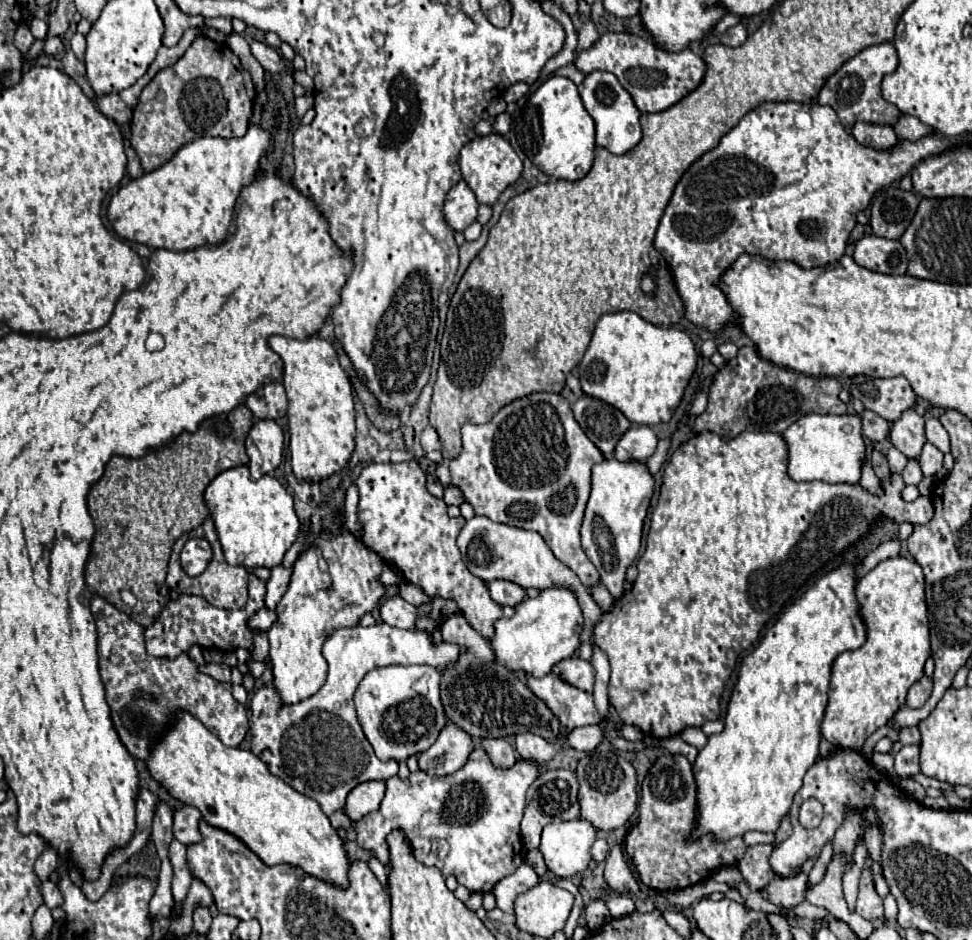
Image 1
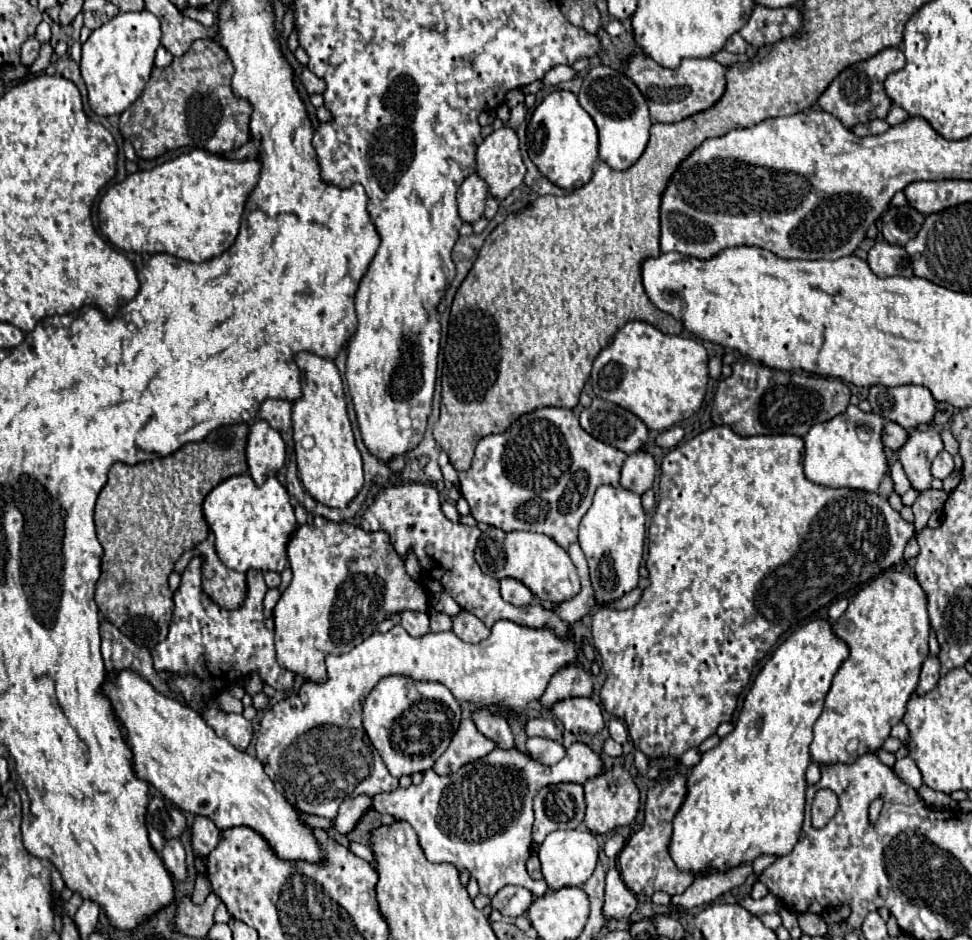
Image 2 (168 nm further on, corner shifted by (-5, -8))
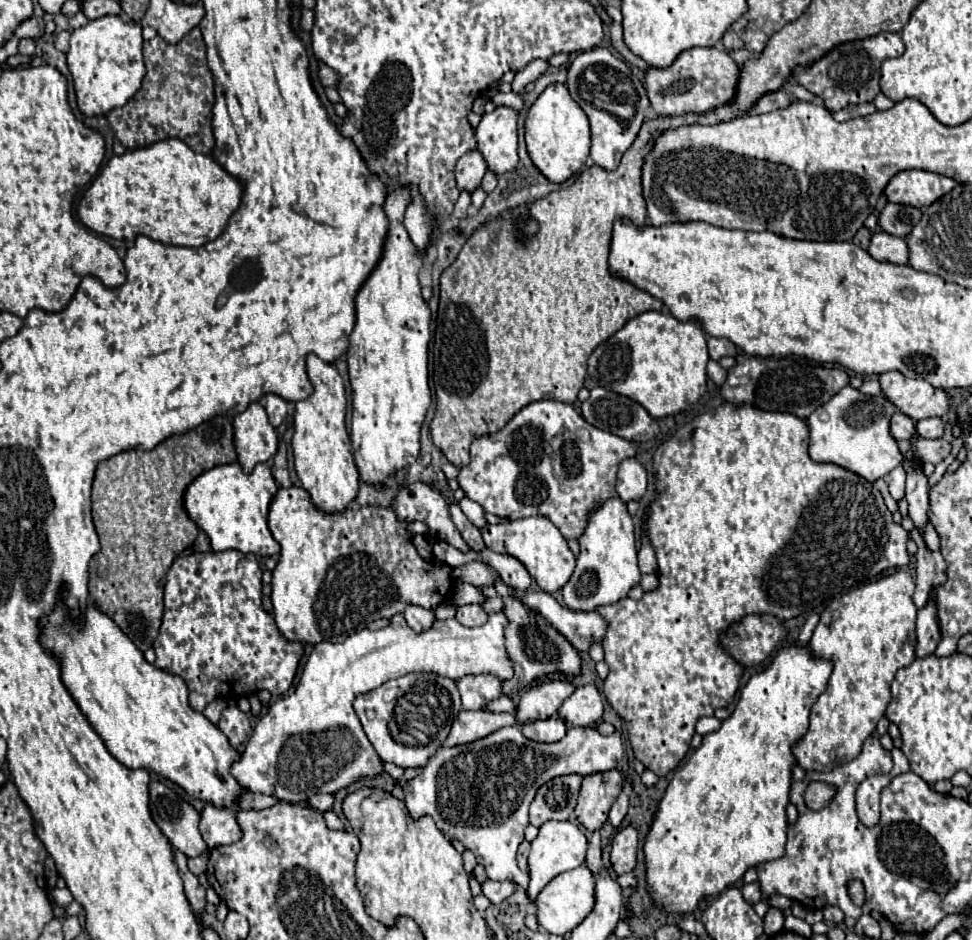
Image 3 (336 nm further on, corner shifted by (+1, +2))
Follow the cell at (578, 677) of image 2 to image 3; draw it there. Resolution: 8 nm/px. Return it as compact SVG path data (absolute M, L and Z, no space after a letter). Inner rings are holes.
M552 679L544 681L532 689L528 689L520 703L518 703L518 721L532 721L532 719L548 719L552 713L558 711L558 707L564 703L570 693L574 693L574 685L570 681Z

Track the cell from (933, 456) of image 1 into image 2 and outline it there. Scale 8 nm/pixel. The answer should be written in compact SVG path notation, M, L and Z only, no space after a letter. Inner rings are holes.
M940 451L932 461L932 475L936 479L946 479L954 471L954 461L948 451Z

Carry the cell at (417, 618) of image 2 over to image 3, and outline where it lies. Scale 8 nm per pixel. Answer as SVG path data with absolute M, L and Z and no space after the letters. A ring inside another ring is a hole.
M408 605L404 609L404 619L416 633L420 633L420 631L430 629L430 625L434 623L434 611L428 611L418 605Z

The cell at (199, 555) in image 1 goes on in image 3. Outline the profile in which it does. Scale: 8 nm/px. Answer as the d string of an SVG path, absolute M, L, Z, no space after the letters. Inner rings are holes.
M222 551L186 553L172 563L166 575L164 617L160 635L154 641L154 653L154 665L158 669L184 679L190 693L190 707L194 711L204 711L204 707L216 697L248 697L258 689L268 689L272 697L284 695L292 687L304 647L282 641L272 617L262 609L262 569L258 557L252 553Z

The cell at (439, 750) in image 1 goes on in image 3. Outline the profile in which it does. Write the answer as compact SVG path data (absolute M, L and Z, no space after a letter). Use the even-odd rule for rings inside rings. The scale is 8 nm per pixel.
M460 711L454 719L450 735L442 745L454 747L478 741L488 737L490 733L506 727L516 725L516 717L510 713L490 713L490 711Z

